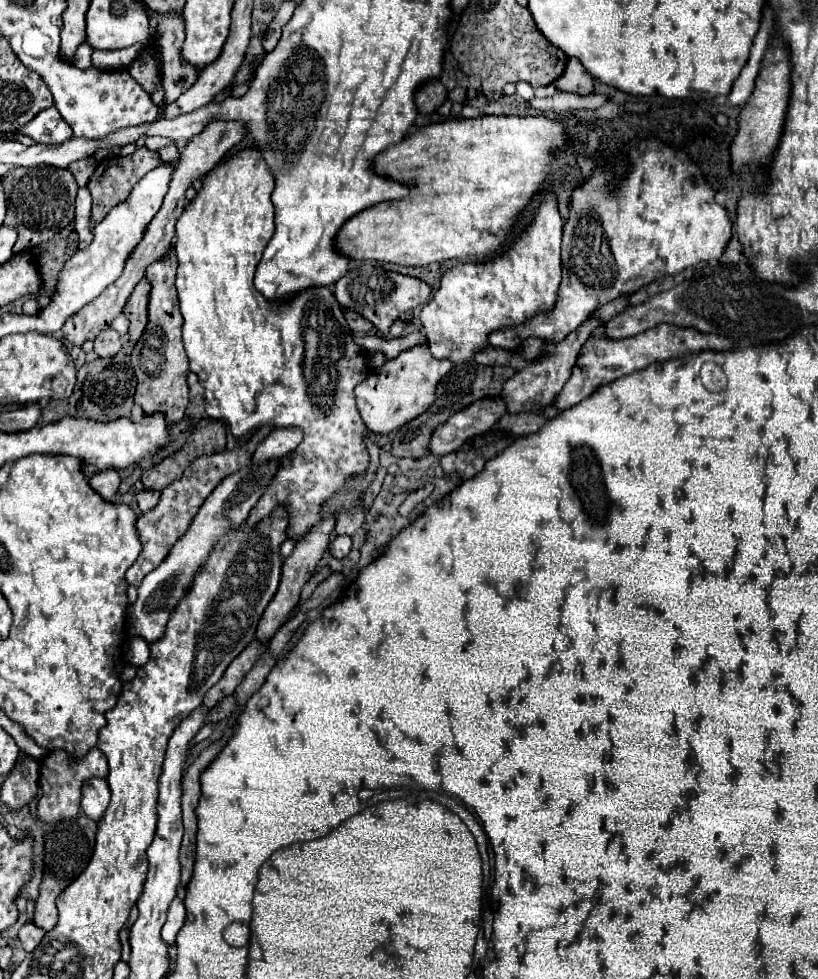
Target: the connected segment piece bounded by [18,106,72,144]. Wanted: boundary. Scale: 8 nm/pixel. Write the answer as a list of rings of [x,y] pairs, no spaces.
[[[54,106],[42,110],[30,124],[26,124],[18,132],[42,144],[60,144],[72,136],[72,128],[62,120],[60,112]]]

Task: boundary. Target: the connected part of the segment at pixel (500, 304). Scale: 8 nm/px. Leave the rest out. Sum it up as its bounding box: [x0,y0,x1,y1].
[420,188,562,364]

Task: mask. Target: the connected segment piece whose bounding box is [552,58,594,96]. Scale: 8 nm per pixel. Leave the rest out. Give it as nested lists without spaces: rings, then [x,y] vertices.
[[[576,58],[568,60],[568,68],[564,70],[564,76],[560,76],[560,80],[554,80],[552,84],[560,92],[574,92],[580,96],[594,94],[594,78],[592,74],[586,72],[586,68]]]

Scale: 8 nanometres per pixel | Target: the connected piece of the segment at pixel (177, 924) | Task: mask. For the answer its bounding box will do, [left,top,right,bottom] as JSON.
[162,898,186,946]

